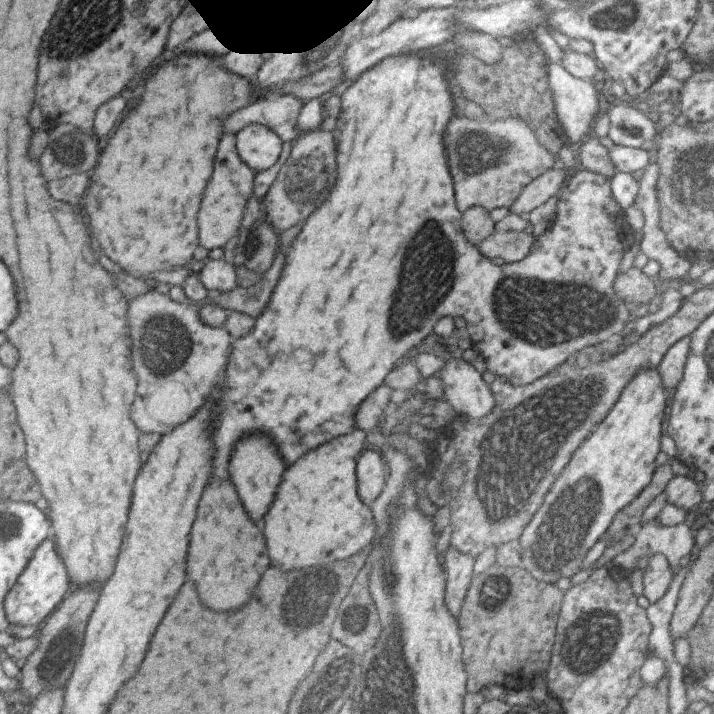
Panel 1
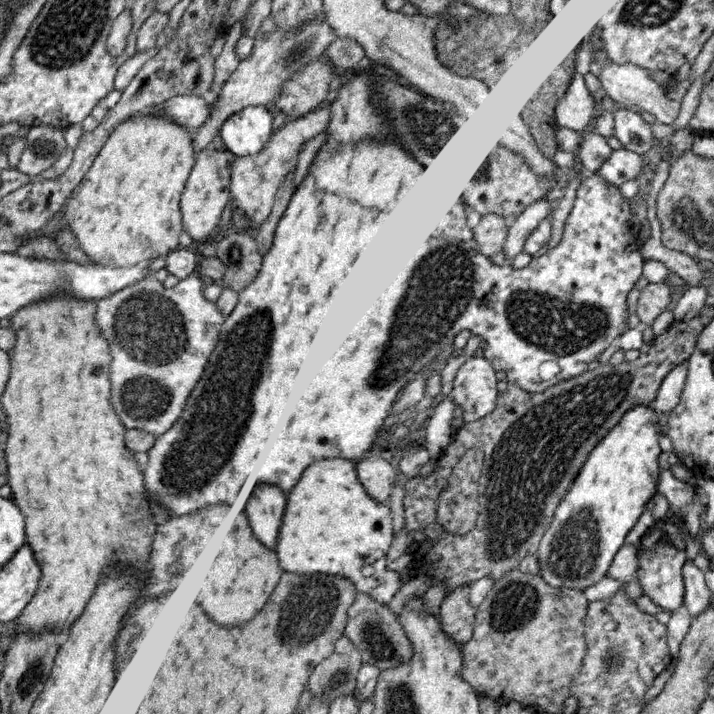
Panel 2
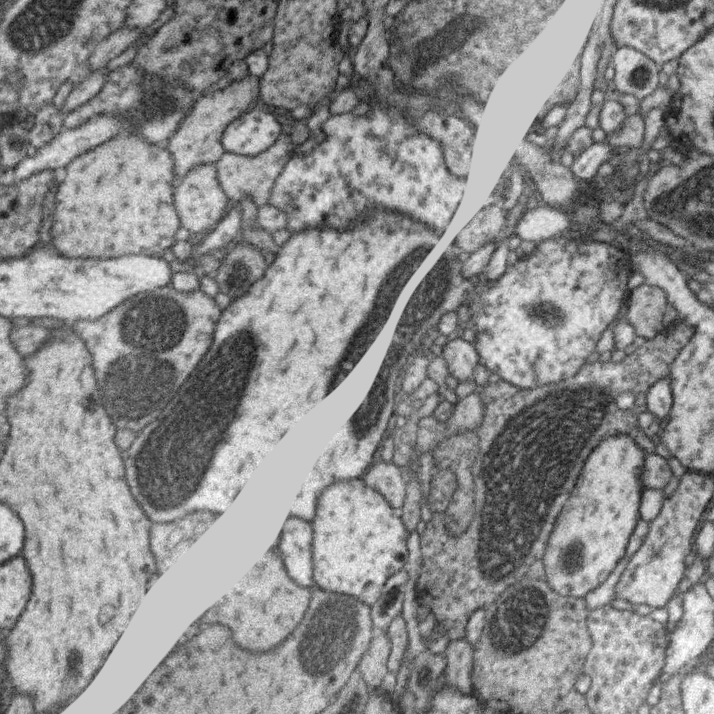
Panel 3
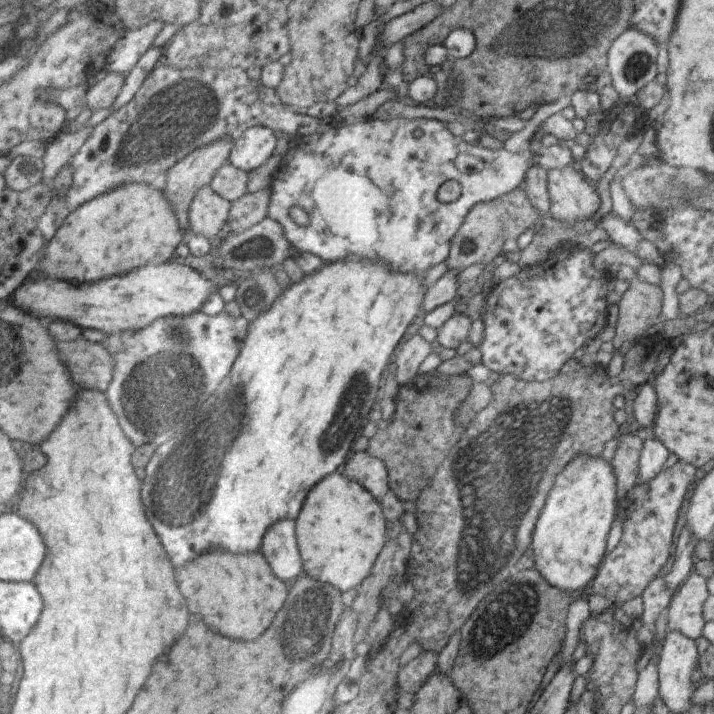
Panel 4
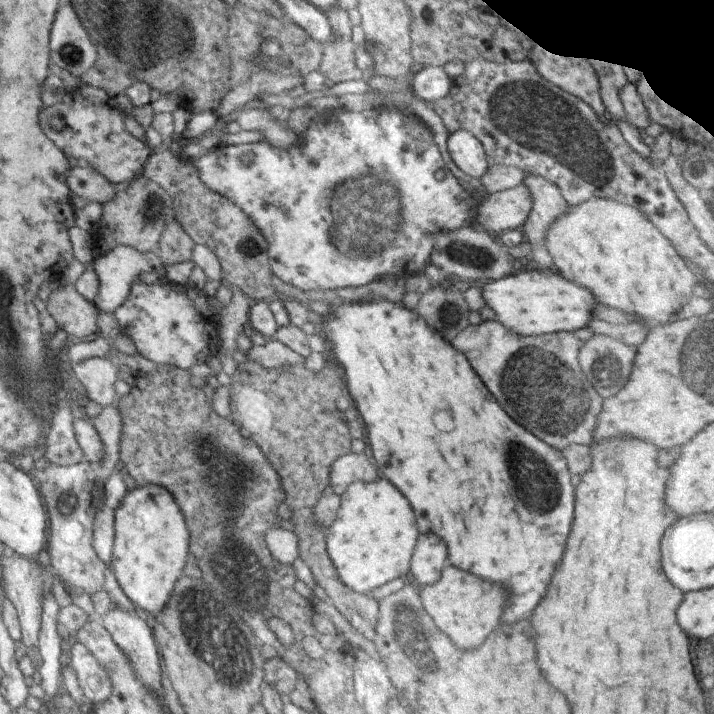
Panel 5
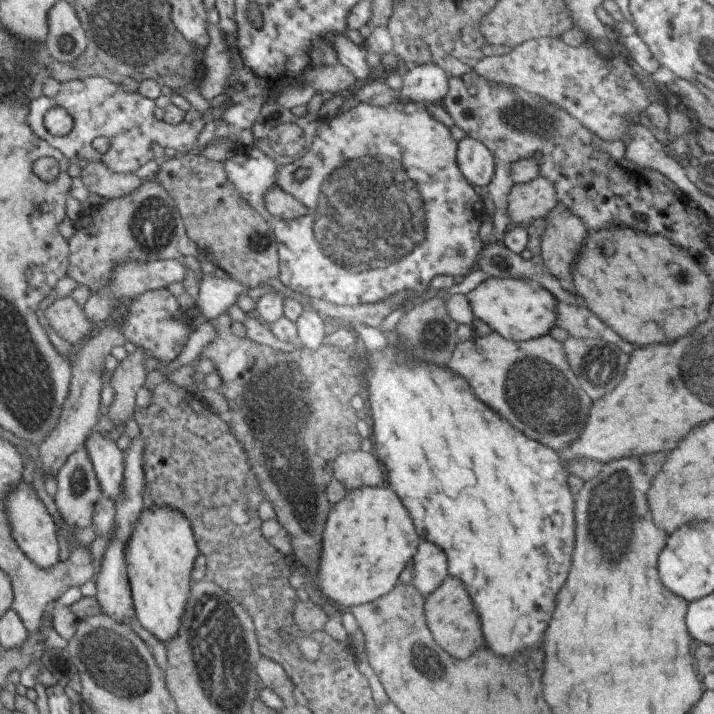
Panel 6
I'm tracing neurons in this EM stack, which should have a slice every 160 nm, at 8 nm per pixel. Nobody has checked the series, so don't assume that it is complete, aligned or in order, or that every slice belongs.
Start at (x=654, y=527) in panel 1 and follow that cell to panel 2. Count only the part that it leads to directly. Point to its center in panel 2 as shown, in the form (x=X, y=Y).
(x=697, y=596)

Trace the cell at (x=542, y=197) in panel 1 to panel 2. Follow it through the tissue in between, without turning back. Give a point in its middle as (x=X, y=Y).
(x=537, y=211)

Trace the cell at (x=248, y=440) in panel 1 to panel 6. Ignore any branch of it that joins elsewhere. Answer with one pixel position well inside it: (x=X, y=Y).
(x=430, y=564)

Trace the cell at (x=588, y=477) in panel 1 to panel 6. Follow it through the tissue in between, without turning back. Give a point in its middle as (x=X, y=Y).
(x=160, y=555)

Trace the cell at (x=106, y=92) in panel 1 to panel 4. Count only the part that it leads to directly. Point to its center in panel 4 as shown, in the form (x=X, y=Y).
(x=71, y=55)

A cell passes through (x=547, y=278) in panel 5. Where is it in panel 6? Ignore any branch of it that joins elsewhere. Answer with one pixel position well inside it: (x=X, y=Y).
(x=518, y=309)

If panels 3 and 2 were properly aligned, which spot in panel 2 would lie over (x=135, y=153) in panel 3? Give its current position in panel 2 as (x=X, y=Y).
(x=142, y=157)

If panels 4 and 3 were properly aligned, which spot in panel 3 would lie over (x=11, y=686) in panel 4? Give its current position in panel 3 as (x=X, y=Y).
(x=0, y=678)

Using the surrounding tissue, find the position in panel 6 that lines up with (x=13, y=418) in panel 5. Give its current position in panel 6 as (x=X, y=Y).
(x=13, y=418)

